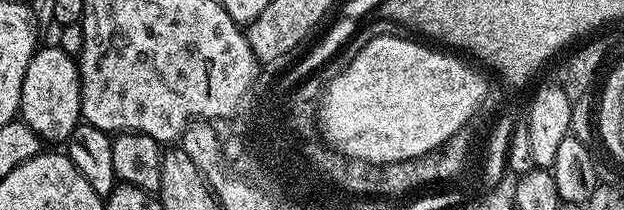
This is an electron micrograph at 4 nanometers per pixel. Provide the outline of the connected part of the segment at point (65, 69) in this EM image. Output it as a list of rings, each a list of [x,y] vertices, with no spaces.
[[[59,46],[52,48],[37,47],[31,60],[26,66],[26,74],[22,82],[22,94],[20,95],[19,119],[28,124],[30,130],[36,132],[41,141],[50,143],[52,146],[63,145],[70,138],[76,124],[81,123],[80,114],[80,75],[78,64],[73,57],[61,50]]]

